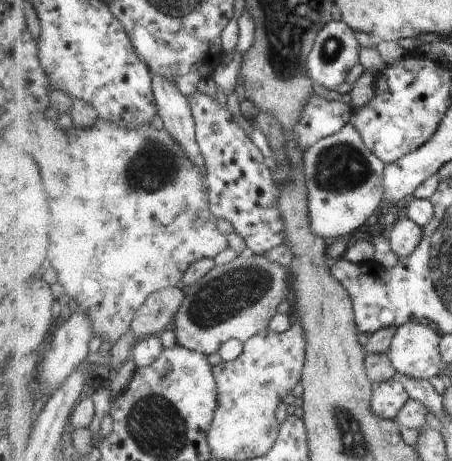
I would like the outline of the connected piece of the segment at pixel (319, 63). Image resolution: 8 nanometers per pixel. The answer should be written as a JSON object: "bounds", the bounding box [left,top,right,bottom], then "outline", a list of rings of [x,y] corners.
{"bounds":[309,20,361,90],"outline":[[[331,20],[318,35],[309,59],[311,77],[335,90],[347,81],[351,69],[361,61],[361,45],[355,30],[345,20]]]}

